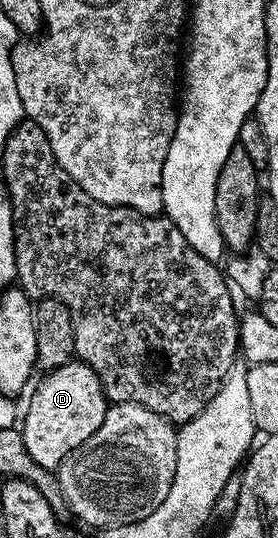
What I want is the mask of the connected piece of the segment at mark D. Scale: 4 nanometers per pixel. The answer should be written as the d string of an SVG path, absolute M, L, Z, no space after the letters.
M70 362L58 368L46 371L41 381L36 381L32 389L33 397L29 400L29 405L23 408L23 419L19 427L21 437L27 446L27 454L39 462L39 466L55 470L99 426L103 426L103 418L107 401L105 391L101 385L101 379L91 370L91 366L80 362Z

